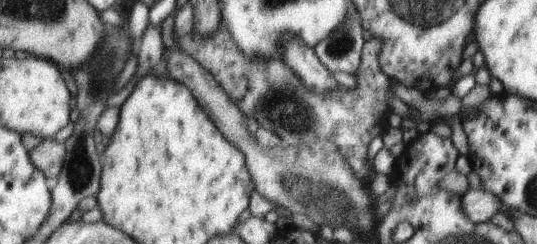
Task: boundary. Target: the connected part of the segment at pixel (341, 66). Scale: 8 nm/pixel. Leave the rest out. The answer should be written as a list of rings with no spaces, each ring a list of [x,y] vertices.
[[[359,17],[345,19],[345,24],[332,32],[314,48],[317,57],[331,73],[355,75],[361,66],[364,43],[363,25]]]

